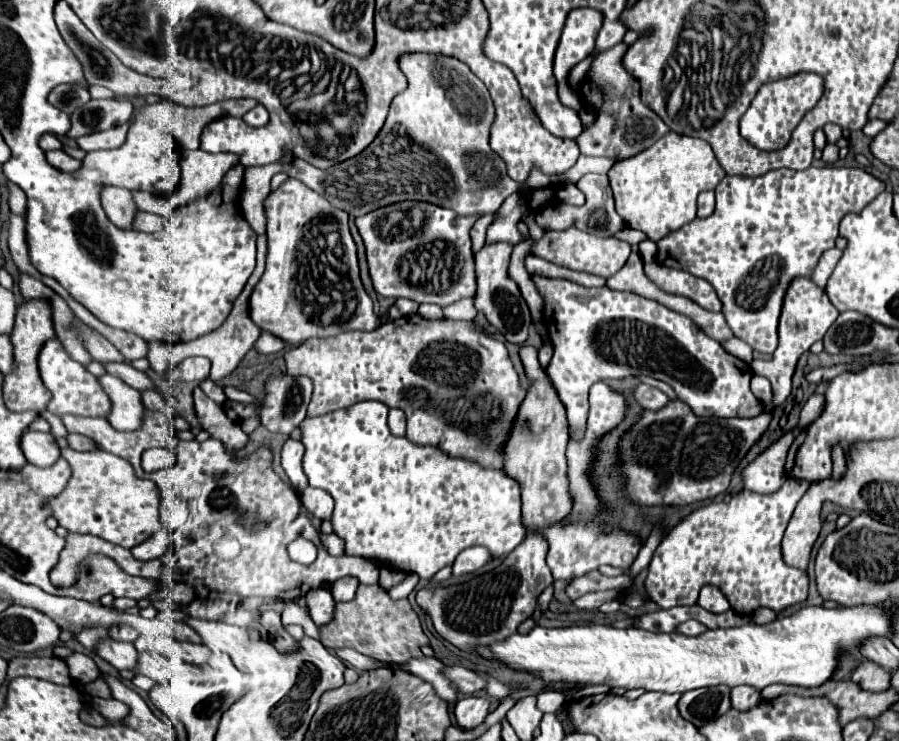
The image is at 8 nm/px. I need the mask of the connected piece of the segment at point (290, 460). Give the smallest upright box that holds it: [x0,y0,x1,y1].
[281,440,307,492]

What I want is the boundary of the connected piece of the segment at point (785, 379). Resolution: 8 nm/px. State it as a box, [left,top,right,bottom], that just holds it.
[751,278,839,406]

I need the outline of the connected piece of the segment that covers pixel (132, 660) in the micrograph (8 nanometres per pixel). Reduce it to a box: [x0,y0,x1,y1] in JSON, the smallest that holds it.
[97,638,139,674]

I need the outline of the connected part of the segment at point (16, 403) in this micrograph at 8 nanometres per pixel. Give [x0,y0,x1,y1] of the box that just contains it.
[3,300,55,414]

